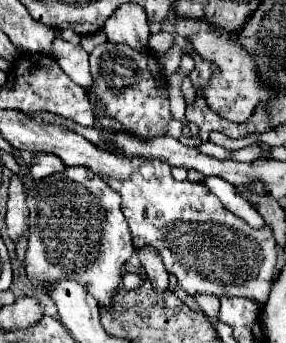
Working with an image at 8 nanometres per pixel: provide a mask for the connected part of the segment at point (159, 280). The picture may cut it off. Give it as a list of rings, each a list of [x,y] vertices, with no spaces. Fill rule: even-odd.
[[[145,248],[143,252],[139,252],[139,258],[147,272],[147,278],[151,280],[151,284],[155,288],[155,294],[163,296],[167,292],[167,282],[169,282],[169,274],[163,268],[163,262],[159,260],[159,256],[155,256],[153,248]]]

